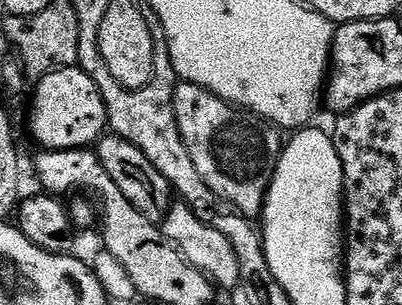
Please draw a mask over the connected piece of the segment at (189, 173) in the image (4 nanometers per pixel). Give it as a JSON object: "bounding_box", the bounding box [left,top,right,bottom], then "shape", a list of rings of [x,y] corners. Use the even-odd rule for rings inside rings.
{"bounding_box":[77,33,262,266],"shape":[[[84,33],[84,43],[78,43],[77,66],[86,75],[90,75],[99,94],[104,97],[108,124],[111,132],[124,137],[134,147],[142,151],[153,168],[159,172],[171,185],[175,196],[181,202],[189,205],[210,227],[222,231],[236,251],[241,266],[260,265],[262,261],[262,241],[252,230],[253,222],[243,213],[233,211],[225,206],[219,197],[215,197],[202,183],[198,171],[194,168],[194,159],[190,159],[190,151],[186,151],[186,143],[182,143],[182,135],[178,131],[176,120],[170,109],[162,111],[156,106],[156,97],[151,88],[138,91],[137,89],[122,89],[118,83],[112,83],[112,77],[106,71],[106,63],[102,63],[100,53],[96,53],[96,36],[98,33]]]}

